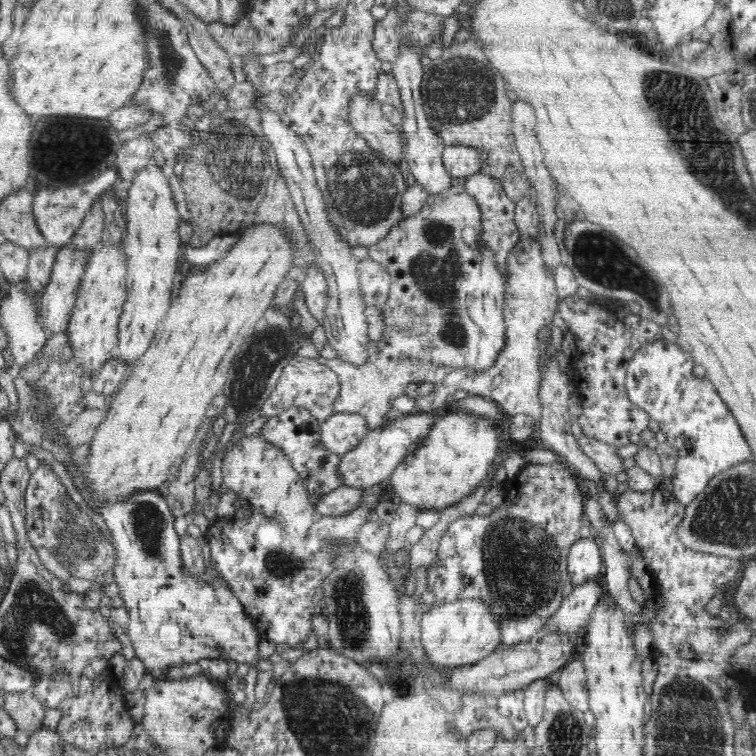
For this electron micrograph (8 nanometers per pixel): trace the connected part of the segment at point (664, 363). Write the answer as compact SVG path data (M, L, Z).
M662 338L645 343L644 347L639 348L629 361L625 377L625 388L630 402L644 410L650 420L658 422L668 444L673 447L676 458L671 476L672 495L684 506L690 505L706 489L713 476L752 456L747 440L742 436L742 430L726 403L707 379L694 376L694 366L695 362L688 351L684 351L677 343Z

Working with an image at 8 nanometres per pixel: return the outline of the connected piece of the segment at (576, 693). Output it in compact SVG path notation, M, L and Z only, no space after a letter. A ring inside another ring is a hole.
M579 660L566 662L554 678L568 704L581 713L588 712L588 685L583 662Z

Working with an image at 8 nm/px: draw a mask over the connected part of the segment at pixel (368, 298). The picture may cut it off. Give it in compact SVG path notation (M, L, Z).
M369 257L360 261L357 267L365 304L380 305L383 301L387 301L391 288L391 278L388 271Z

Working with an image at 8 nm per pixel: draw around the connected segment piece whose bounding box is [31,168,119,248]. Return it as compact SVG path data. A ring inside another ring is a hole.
M112 168L102 171L96 180L78 184L78 186L40 188L38 192L31 188L34 197L32 213L34 213L35 222L40 232L44 235L44 240L57 248L70 244L72 236L80 228L80 224L82 224L86 213L92 208L93 202L100 197L108 196L108 189L106 188L118 182L118 180L117 171Z

